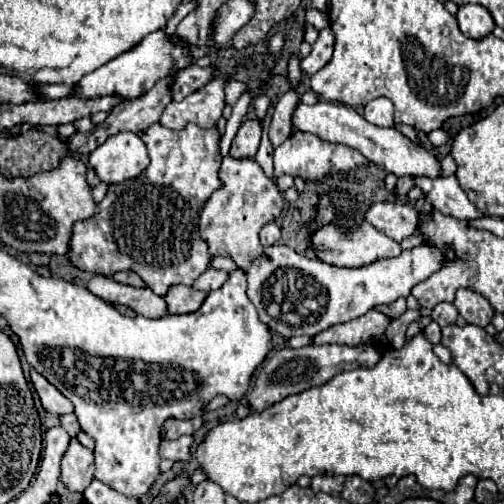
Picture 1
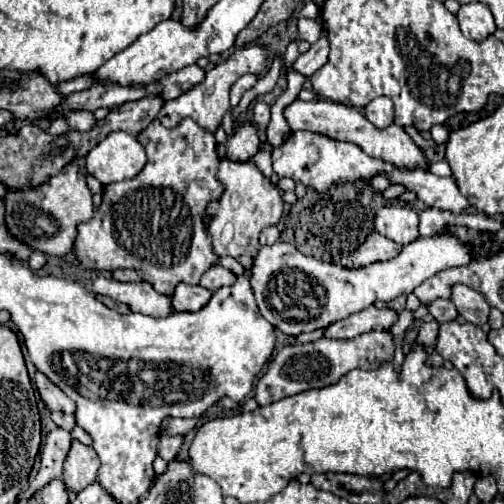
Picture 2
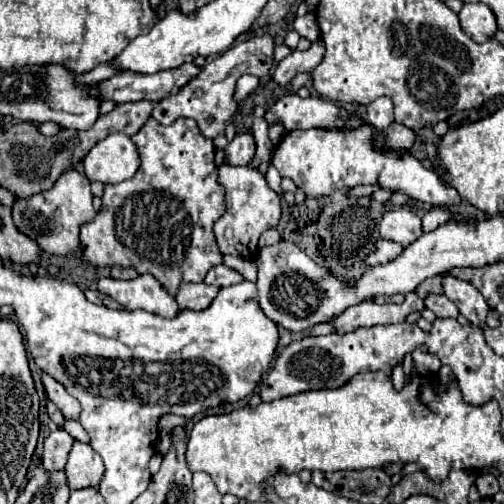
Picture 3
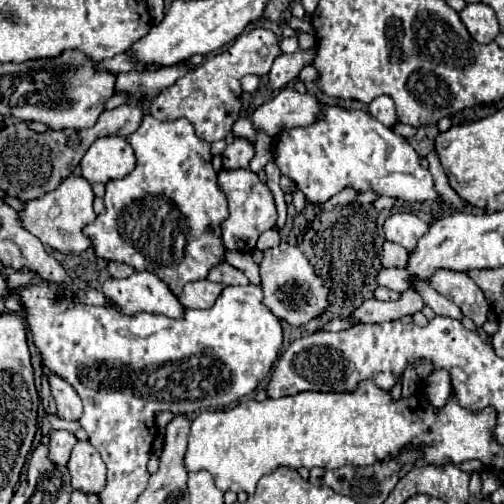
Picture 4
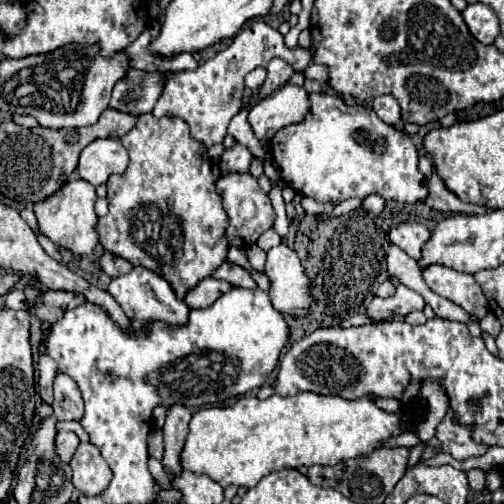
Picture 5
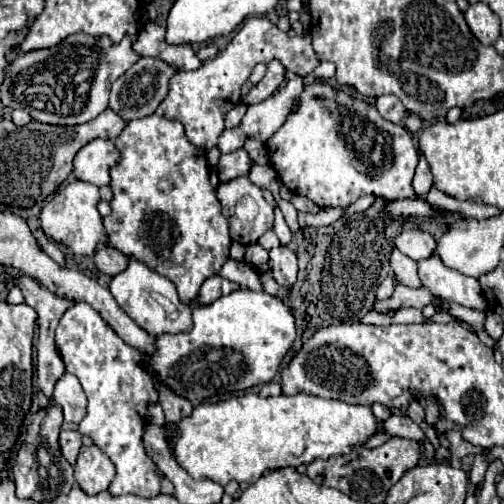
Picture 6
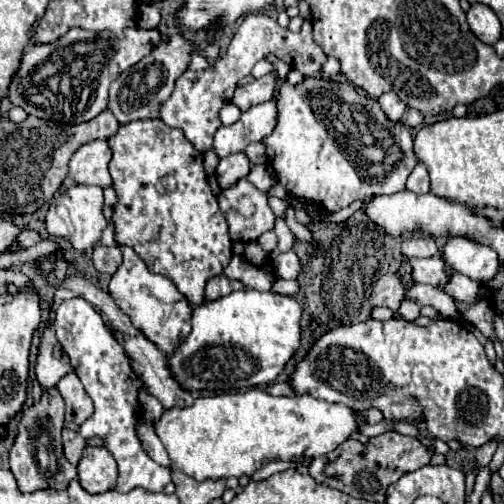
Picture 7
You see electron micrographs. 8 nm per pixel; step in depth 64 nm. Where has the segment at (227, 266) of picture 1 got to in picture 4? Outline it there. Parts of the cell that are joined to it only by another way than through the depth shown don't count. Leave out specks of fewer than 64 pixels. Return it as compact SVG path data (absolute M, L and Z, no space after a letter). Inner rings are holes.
M226 252L226 262L232 264L234 268L242 270L252 284L258 284L260 286L258 266L254 264L254 260L252 260L252 256L248 252Z

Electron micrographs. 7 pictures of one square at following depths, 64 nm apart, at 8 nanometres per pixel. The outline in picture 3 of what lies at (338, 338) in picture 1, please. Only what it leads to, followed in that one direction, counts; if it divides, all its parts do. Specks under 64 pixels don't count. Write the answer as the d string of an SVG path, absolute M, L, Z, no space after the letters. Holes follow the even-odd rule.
M416 292L406 294L402 304L376 304L374 300L360 302L346 312L342 312L336 320L336 332L352 332L358 326L376 326L376 324L396 324L404 322L404 318L412 312L420 312L424 302Z

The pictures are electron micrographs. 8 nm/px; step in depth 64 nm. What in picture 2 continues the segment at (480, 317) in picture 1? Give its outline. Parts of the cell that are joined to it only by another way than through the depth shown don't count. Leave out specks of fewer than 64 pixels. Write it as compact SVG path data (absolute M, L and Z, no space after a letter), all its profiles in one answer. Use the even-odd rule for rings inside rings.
M454 284L450 300L458 308L458 312L466 318L466 322L472 322L476 326L486 324L490 306L480 292L476 292L476 290L472 290L470 286L464 286L464 284Z

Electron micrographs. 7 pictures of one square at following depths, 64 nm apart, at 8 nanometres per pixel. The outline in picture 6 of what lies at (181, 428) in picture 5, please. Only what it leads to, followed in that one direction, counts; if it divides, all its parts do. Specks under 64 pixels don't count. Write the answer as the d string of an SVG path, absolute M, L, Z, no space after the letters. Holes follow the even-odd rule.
M156 382L156 392L160 392L158 402L162 404L168 422L180 422L182 416L188 416L192 412L192 402L188 398L176 396L170 388L164 388L164 384Z

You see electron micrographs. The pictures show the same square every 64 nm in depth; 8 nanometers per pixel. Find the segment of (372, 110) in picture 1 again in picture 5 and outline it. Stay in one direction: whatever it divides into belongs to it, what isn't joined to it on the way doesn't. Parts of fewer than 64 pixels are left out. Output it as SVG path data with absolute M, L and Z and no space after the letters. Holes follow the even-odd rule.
M378 96L372 102L372 108L378 114L378 118L384 120L386 124L400 126L400 122L402 122L402 118L400 118L400 104L398 104L398 100L394 96Z

